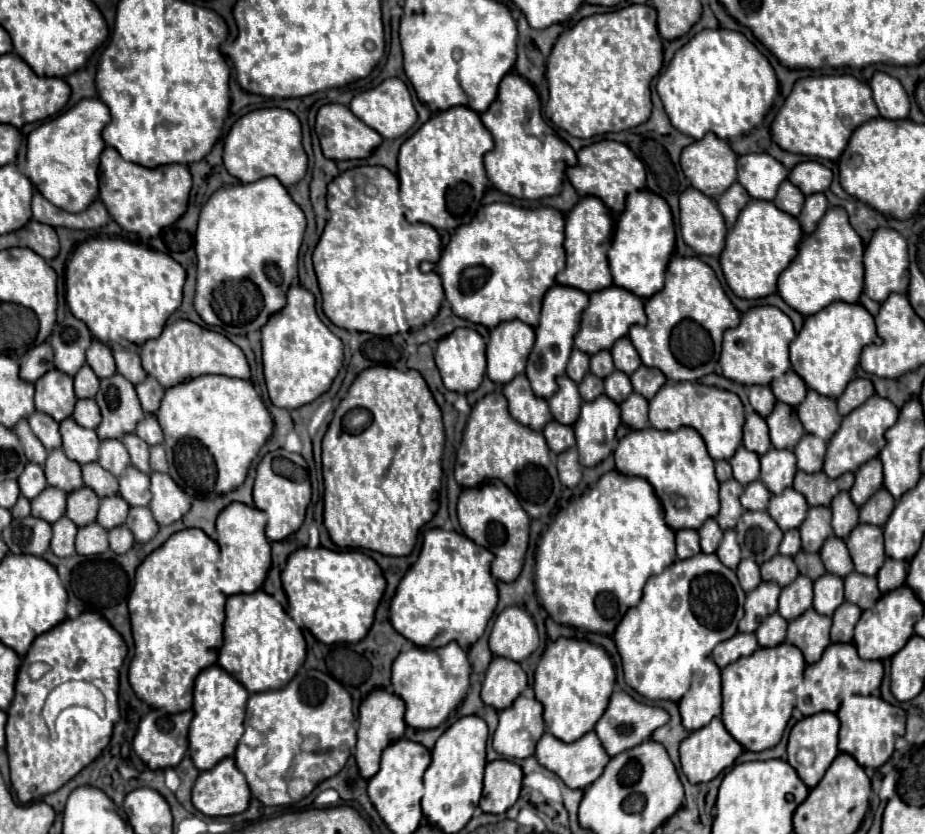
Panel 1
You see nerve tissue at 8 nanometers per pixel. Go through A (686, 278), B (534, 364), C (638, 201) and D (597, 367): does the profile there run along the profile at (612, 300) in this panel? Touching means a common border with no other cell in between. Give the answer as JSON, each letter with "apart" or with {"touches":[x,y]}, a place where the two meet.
{"A":{"touches":[639,324]},"B":{"touches":[580,320]},"C":{"touches":[629,291]},"D":{"touches":[599,352]}}

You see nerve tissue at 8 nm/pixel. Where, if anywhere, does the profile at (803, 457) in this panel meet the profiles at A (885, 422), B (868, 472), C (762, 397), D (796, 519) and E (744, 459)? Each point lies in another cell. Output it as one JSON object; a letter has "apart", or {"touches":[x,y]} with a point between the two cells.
{"A":{"touches":[825,455]},"B":"apart","C":"apart","D":"apart","E":"apart"}

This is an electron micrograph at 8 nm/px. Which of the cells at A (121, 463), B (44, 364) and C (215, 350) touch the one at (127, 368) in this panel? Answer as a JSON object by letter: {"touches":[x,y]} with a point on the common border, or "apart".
{"A":"apart","B":"apart","C":{"touches":[141,363]}}

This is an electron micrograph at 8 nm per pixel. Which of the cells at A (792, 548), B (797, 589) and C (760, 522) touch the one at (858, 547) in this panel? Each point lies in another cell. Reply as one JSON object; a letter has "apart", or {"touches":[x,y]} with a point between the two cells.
{"A":"apart","B":"apart","C":"apart"}

